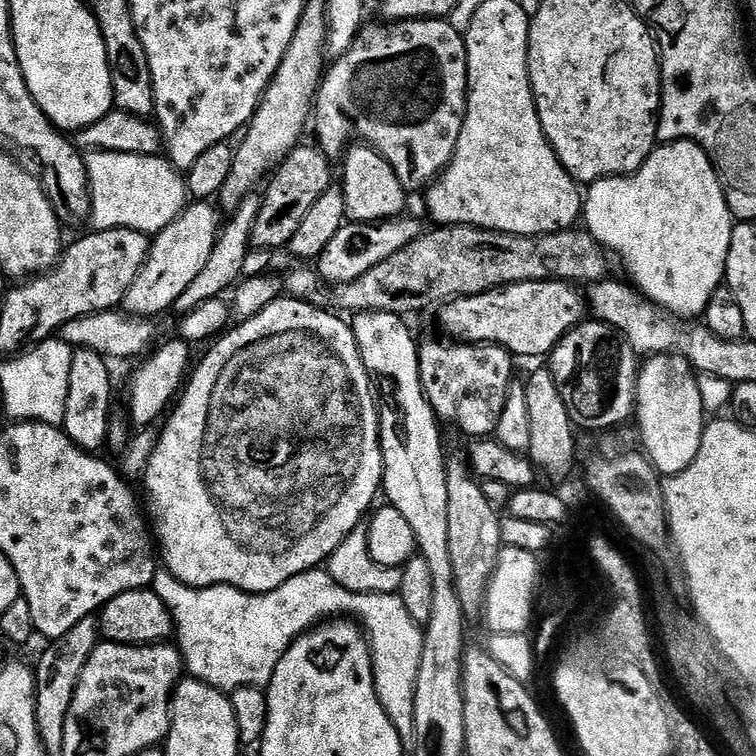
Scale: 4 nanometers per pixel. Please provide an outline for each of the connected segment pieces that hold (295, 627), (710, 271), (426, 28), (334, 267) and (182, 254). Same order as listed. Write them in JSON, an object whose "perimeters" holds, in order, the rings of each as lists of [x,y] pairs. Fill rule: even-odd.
{"perimeters":[[[[160,570],[152,580],[151,591],[156,592],[158,598],[162,598],[162,602],[166,602],[172,612],[174,636],[183,655],[187,675],[191,679],[206,682],[225,694],[230,694],[235,688],[267,689],[269,682],[274,678],[278,662],[299,636],[329,618],[340,618],[347,613],[349,617],[358,621],[367,635],[368,647],[372,649],[376,693],[385,714],[390,718],[390,722],[394,722],[398,734],[405,742],[415,741],[414,700],[418,686],[418,666],[422,666],[424,634],[421,625],[417,624],[414,618],[410,618],[410,610],[406,610],[399,594],[348,593],[345,588],[338,586],[338,582],[334,582],[334,578],[330,578],[327,570],[298,574],[275,588],[273,592],[244,592],[241,588],[232,588],[229,584],[219,584],[213,588],[192,588],[167,570]]],[[[674,140],[671,144],[660,144],[652,149],[646,162],[633,176],[607,176],[605,180],[597,180],[595,184],[587,189],[582,200],[582,220],[586,225],[586,230],[595,238],[599,244],[609,253],[618,255],[624,259],[624,268],[628,271],[627,279],[631,281],[637,292],[645,300],[655,304],[658,308],[663,308],[670,315],[677,318],[700,318],[703,317],[706,306],[714,294],[726,280],[726,262],[728,261],[728,251],[732,241],[732,230],[734,227],[734,217],[732,211],[728,209],[728,203],[724,197],[724,191],[720,185],[720,179],[716,173],[716,168],[710,162],[710,158],[692,140]]],[[[444,18],[431,20],[398,20],[395,22],[369,23],[360,29],[360,35],[356,37],[354,46],[345,56],[339,57],[336,64],[327,69],[326,75],[321,79],[320,87],[314,101],[314,128],[316,124],[315,143],[330,158],[343,157],[346,149],[353,142],[360,141],[371,148],[376,149],[383,158],[394,168],[403,188],[427,189],[435,181],[436,177],[448,167],[452,161],[454,150],[458,146],[458,134],[462,134],[462,122],[468,105],[468,55],[461,32],[454,30],[454,26]]],[[[399,216],[375,223],[345,223],[316,260],[316,269],[325,283],[339,286],[357,280],[367,270],[373,269],[380,262],[396,254],[398,250],[402,250],[402,247],[416,241],[423,235],[424,226],[421,226],[416,219],[406,217]]],[[[192,202],[170,226],[155,233],[148,250],[148,261],[138,270],[134,286],[126,294],[122,308],[129,316],[157,318],[163,312],[172,312],[178,298],[186,294],[186,286],[198,278],[198,273],[206,267],[210,254],[214,254],[216,239],[222,227],[221,209],[212,202]]]]}

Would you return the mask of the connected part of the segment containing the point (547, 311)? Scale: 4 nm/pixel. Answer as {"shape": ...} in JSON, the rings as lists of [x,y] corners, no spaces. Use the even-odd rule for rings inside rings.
{"shape":[[[531,280],[506,284],[482,294],[460,296],[439,305],[445,337],[465,344],[498,344],[513,357],[551,357],[562,338],[586,320],[586,296],[563,280]]]}

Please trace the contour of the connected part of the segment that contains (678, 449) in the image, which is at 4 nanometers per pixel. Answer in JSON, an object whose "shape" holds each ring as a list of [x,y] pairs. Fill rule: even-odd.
{"shape":[[[652,354],[643,361],[636,380],[634,424],[640,427],[643,451],[661,477],[677,476],[689,468],[702,446],[706,413],[696,378],[692,365],[682,357]]]}

